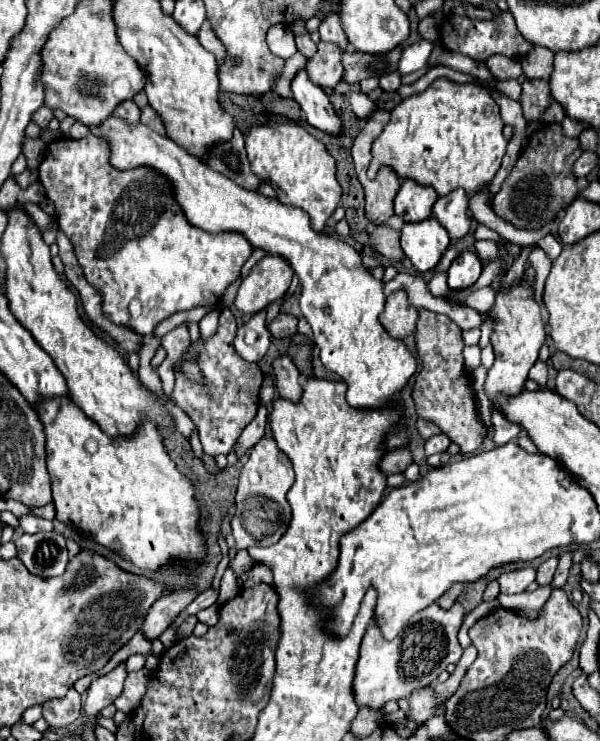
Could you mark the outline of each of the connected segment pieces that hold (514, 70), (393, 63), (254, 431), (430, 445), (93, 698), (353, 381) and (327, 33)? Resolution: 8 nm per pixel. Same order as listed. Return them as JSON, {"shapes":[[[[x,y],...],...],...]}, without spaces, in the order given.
{"shapes":[[[[501,54],[491,56],[491,58],[485,62],[485,66],[489,68],[491,76],[493,76],[493,78],[499,78],[499,80],[519,78],[519,76],[521,76],[521,64],[519,64],[519,60],[507,58],[507,56],[501,56]]],[[[401,46],[387,52],[387,54],[365,54],[365,52],[351,52],[343,54],[343,82],[357,84],[363,78],[381,78],[397,70],[397,62],[401,56]]],[[[260,405],[257,415],[251,423],[245,427],[236,443],[236,453],[239,458],[244,456],[264,435],[268,423],[268,411],[264,405]]],[[[439,434],[439,436],[431,436],[427,442],[425,442],[425,454],[431,456],[431,454],[441,454],[447,450],[447,446],[451,444],[451,440],[445,436],[445,434]]],[[[121,664],[109,674],[93,680],[91,688],[87,690],[87,700],[83,704],[83,712],[87,718],[95,718],[105,706],[109,706],[123,692],[125,676],[127,676],[125,664]]],[[[109,116],[89,130],[107,140],[111,164],[117,170],[149,166],[165,174],[171,188],[175,188],[175,202],[179,202],[185,218],[193,226],[203,228],[205,232],[239,232],[251,246],[285,258],[301,280],[301,312],[313,330],[313,340],[321,350],[321,362],[347,384],[347,402],[353,408],[365,410],[397,408],[401,416],[397,432],[389,434],[385,448],[409,448],[411,438],[407,434],[405,408],[399,396],[417,372],[417,358],[401,340],[391,338],[381,326],[379,314],[385,306],[383,284],[361,264],[361,256],[355,248],[339,238],[317,234],[301,208],[285,206],[279,200],[235,186],[235,182],[187,154],[173,140],[159,136],[143,124],[131,126],[117,116]]],[[[329,16],[327,20],[323,20],[319,26],[319,34],[321,34],[323,42],[333,42],[333,44],[341,46],[341,50],[347,50],[347,46],[349,46],[347,36],[343,34],[339,16]]]]}

